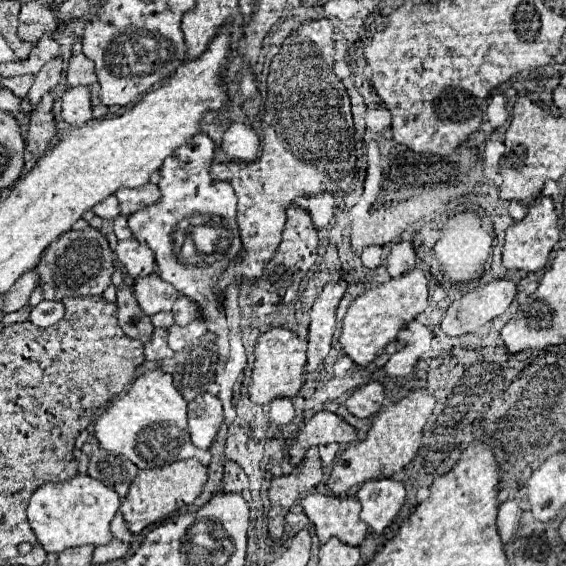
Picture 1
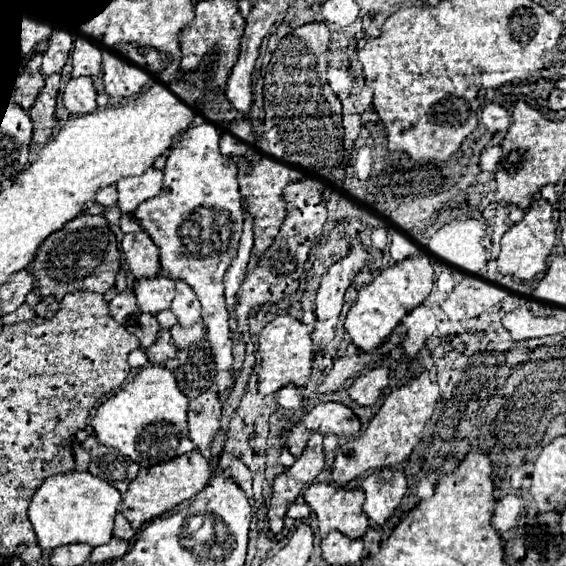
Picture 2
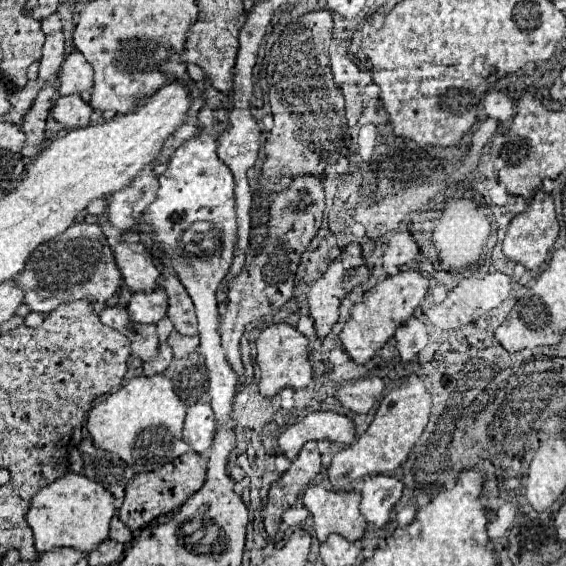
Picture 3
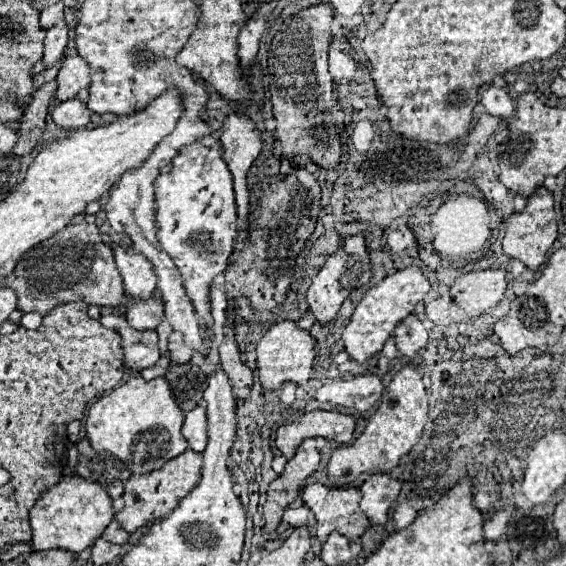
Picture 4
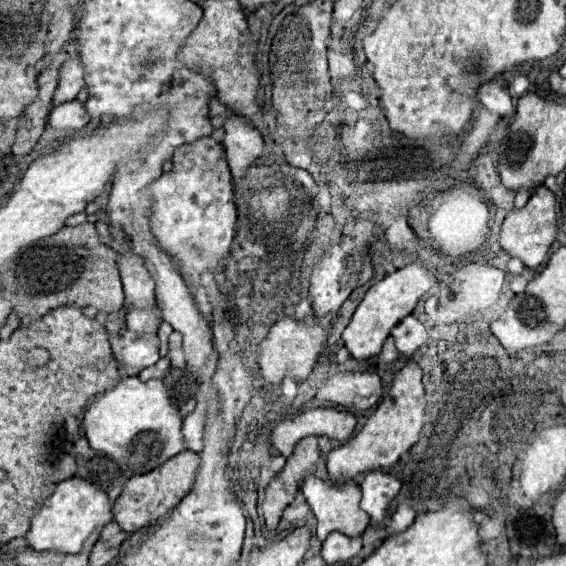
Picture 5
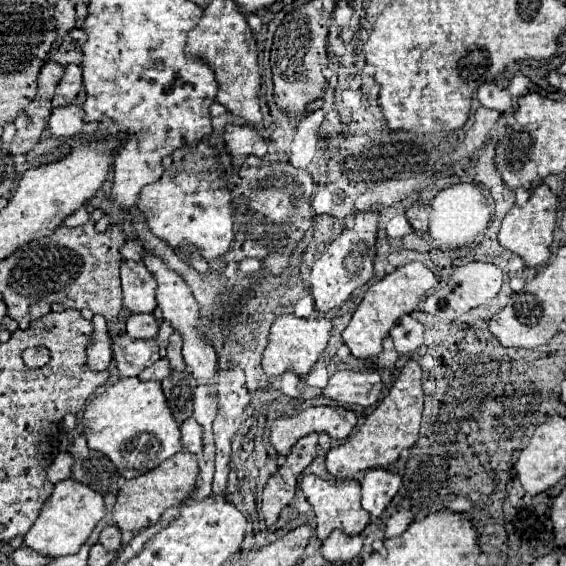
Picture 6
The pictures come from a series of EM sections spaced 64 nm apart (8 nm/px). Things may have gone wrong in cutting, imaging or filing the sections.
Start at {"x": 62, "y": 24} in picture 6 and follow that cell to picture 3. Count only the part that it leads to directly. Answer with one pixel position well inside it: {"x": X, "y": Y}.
{"x": 53, "y": 51}

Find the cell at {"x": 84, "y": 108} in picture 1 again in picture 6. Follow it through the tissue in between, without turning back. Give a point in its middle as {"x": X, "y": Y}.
{"x": 65, "y": 122}

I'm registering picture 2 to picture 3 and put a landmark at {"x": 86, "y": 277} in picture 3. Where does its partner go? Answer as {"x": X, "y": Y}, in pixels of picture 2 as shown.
{"x": 90, "y": 269}

